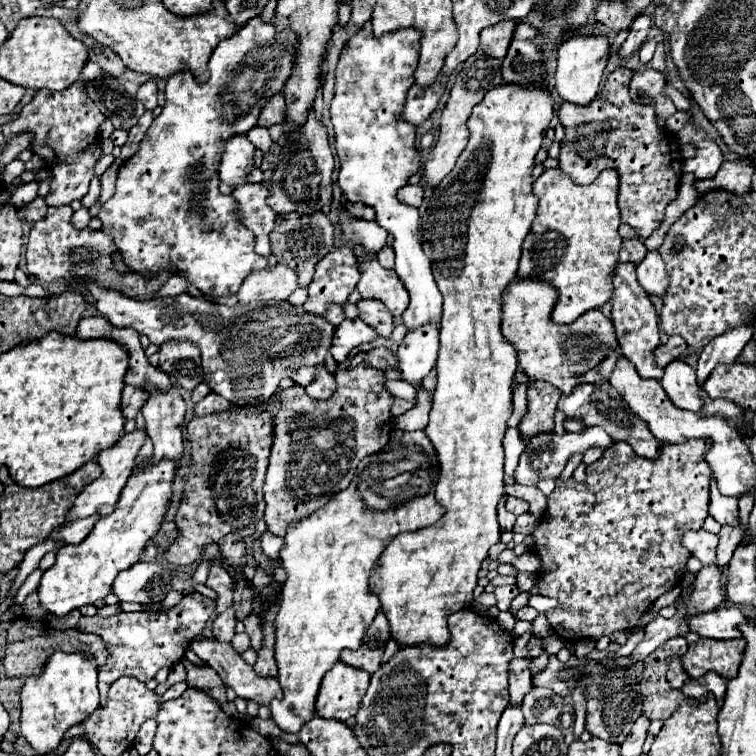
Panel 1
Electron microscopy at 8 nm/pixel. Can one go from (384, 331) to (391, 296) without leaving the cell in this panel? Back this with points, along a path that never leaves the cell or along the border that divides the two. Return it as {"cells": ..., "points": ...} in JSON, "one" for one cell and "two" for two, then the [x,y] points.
{"cells":"two","points":[[362,298],[375,298],[376,300],[380,300],[380,302],[384,303],[384,306],[392,313],[392,316],[394,316],[396,320]]}

